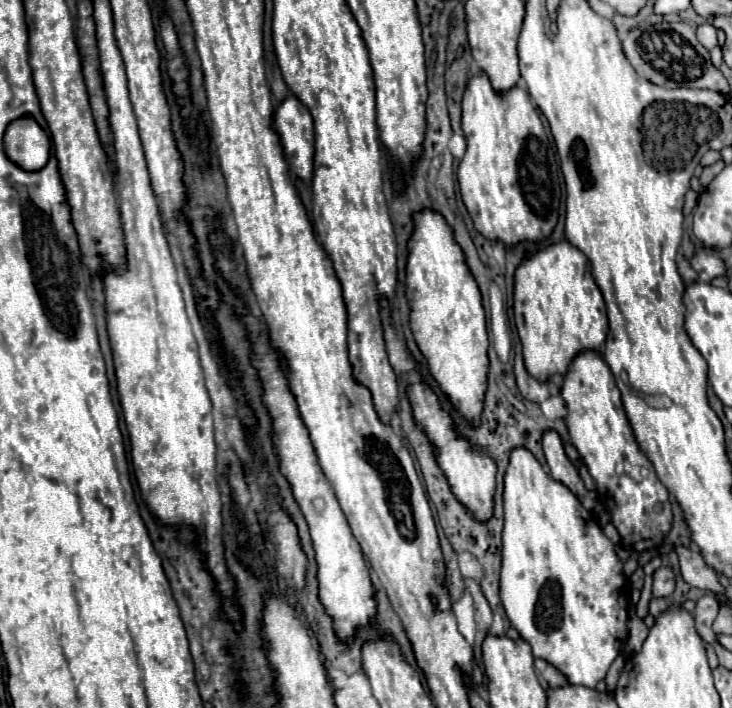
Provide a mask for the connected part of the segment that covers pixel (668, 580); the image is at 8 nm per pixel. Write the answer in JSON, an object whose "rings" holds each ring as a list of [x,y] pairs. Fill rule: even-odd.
{"rings":[[[661,567],[653,575],[653,597],[669,597],[675,589],[675,577],[673,571],[667,567]]]}

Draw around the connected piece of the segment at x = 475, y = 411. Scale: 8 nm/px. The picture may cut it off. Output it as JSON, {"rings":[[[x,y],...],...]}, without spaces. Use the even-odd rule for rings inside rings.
{"rings":[[[421,209],[413,215],[413,233],[407,241],[407,265],[405,265],[405,293],[409,299],[411,309],[411,331],[415,337],[415,343],[423,357],[427,359],[429,373],[437,381],[443,395],[447,395],[449,403],[455,407],[455,411],[467,419],[473,427],[479,425],[479,417],[483,413],[485,403],[485,391],[487,391],[487,373],[489,373],[489,337],[487,337],[487,321],[485,321],[485,309],[481,301],[481,291],[471,275],[465,253],[455,241],[451,225],[445,221],[445,217],[439,211],[433,209]],[[437,249],[445,249],[437,259]]]}

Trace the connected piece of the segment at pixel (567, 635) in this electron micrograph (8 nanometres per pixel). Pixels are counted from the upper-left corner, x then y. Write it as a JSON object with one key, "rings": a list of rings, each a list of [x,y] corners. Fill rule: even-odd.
{"rings":[[[525,447],[511,449],[509,465],[505,471],[505,491],[503,491],[503,511],[505,511],[505,525],[503,525],[503,547],[501,547],[501,601],[507,611],[507,617],[511,625],[519,631],[519,635],[531,645],[533,657],[541,657],[555,665],[571,685],[583,685],[583,687],[595,687],[601,679],[605,679],[611,663],[623,649],[623,643],[627,641],[627,597],[625,597],[625,575],[623,575],[623,563],[615,553],[615,545],[607,539],[603,529],[599,527],[593,513],[589,513],[579,499],[561,483],[555,481],[551,475],[545,473],[541,463],[533,457],[533,453]]]}

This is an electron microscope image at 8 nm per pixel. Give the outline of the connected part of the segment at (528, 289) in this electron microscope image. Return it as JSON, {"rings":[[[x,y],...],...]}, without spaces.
{"rings":[[[567,241],[555,243],[535,255],[527,257],[515,273],[515,325],[521,337],[527,373],[537,381],[547,381],[553,375],[565,377],[573,359],[583,351],[599,353],[607,337],[607,311],[599,287],[595,285],[589,259]]]}

